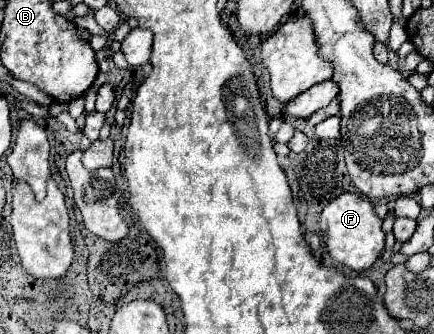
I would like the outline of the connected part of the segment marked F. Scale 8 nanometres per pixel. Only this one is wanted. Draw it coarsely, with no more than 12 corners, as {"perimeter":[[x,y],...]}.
{"perimeter":[[341,194],[319,216],[333,264],[371,268],[385,246],[371,202]]}

